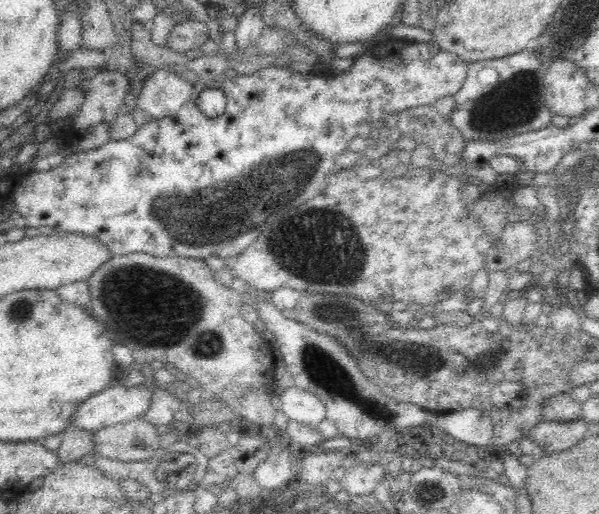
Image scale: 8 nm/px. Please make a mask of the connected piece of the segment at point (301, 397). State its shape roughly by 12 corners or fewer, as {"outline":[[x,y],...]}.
{"outline":[[292,386],[280,392],[281,411],[292,421],[318,427],[325,405]]}

